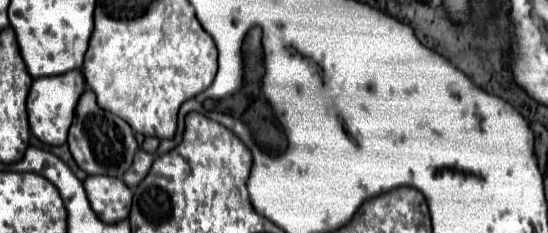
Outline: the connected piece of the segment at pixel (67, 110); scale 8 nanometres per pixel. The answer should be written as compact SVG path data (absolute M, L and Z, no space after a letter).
M82 69L68 71L64 75L54 75L52 79L34 79L28 95L28 119L32 133L48 145L64 145L68 129L74 121L76 103L84 91L86 91L86 79Z

